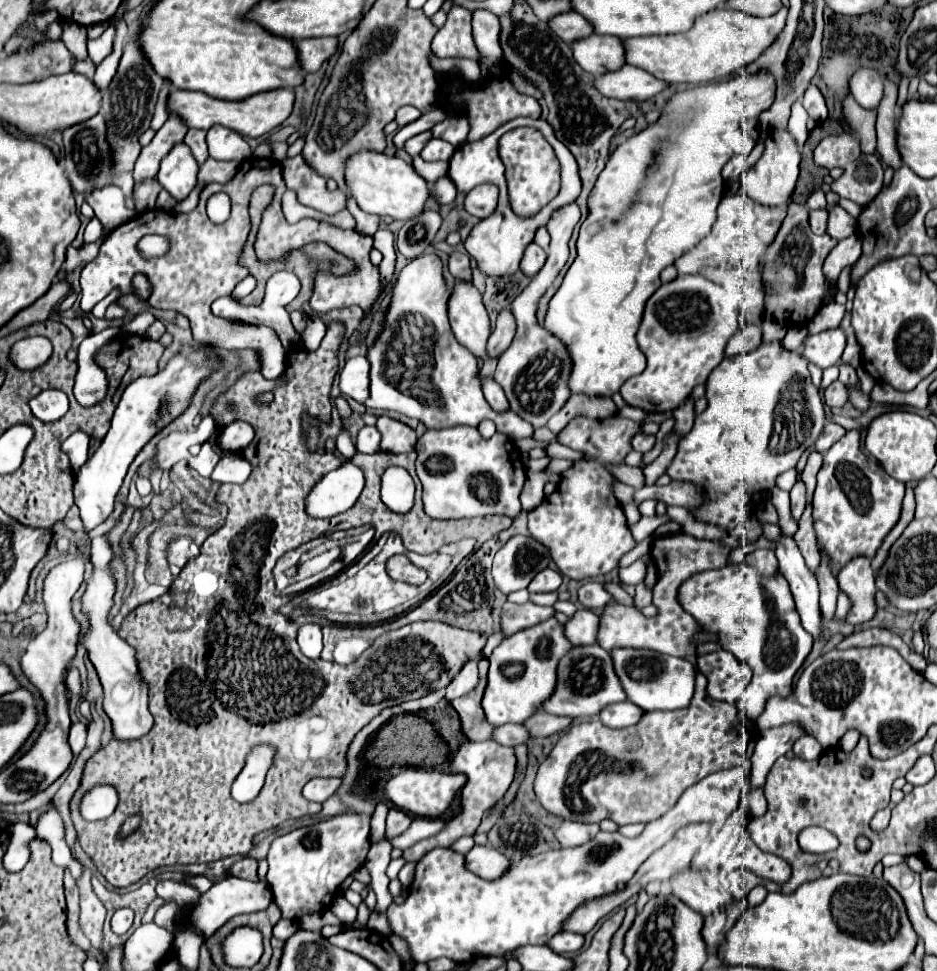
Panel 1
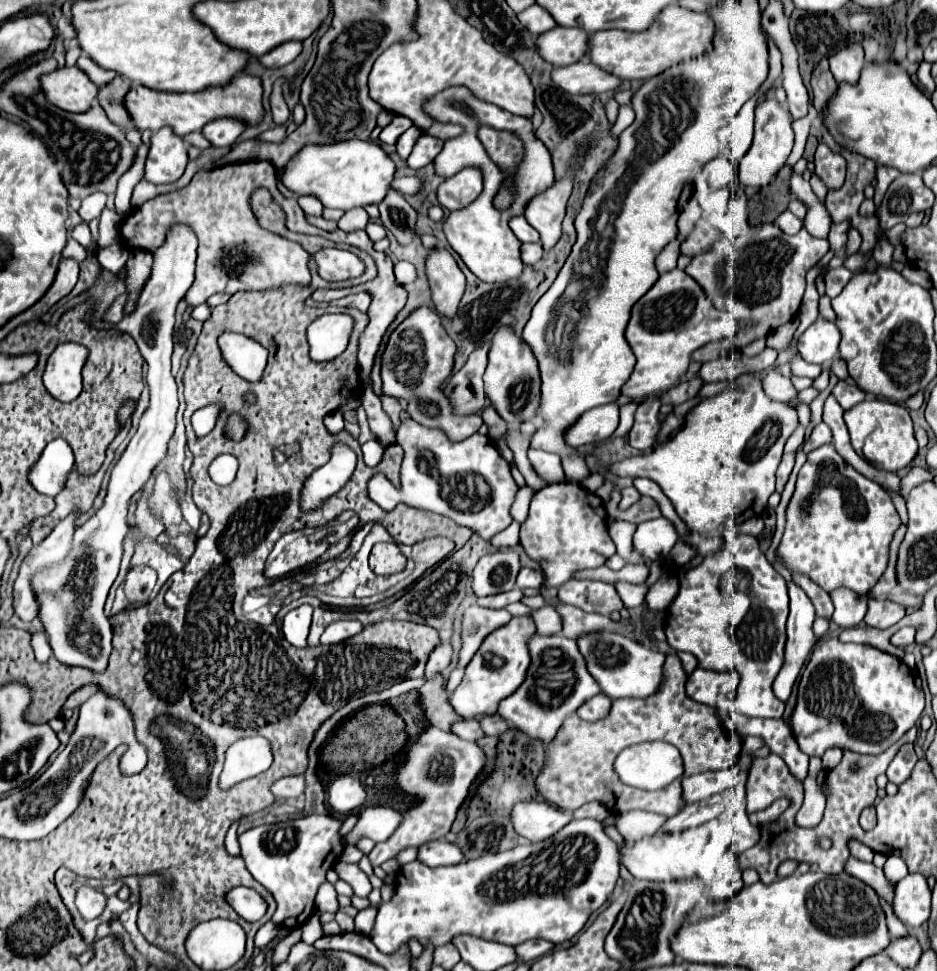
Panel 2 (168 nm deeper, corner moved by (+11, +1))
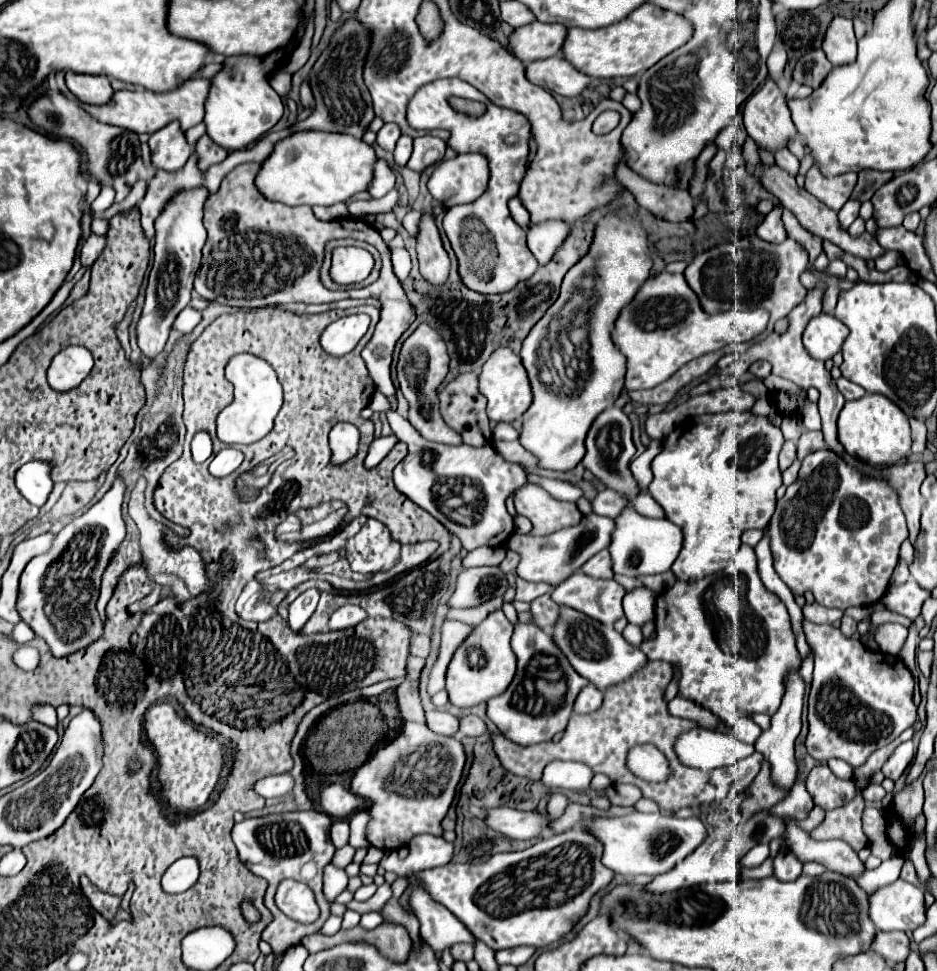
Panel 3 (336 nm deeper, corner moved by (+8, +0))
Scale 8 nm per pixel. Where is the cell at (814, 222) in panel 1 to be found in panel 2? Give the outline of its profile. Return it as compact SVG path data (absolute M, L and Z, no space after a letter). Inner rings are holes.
M784 211L778 219L776 219L776 225L780 225L780 229L788 235L796 235L802 227L804 227L804 221L798 219L792 211Z

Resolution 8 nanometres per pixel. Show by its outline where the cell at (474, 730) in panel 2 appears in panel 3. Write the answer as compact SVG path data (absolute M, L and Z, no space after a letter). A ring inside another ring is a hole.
M433 710L433 712L427 712L425 714L425 720L427 720L427 726L437 732L437 734L445 734L445 736L453 736L459 728L459 718L449 714L449 712L443 712L443 710Z

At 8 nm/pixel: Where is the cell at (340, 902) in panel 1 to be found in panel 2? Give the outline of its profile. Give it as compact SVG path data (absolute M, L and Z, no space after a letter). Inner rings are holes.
M328 881L324 885L320 885L320 891L316 895L316 911L318 913L338 913L340 905L338 905L338 899L336 899L336 891L334 891L334 885L330 885Z

